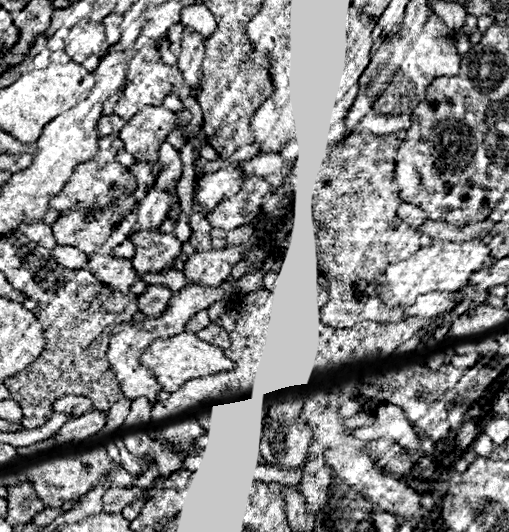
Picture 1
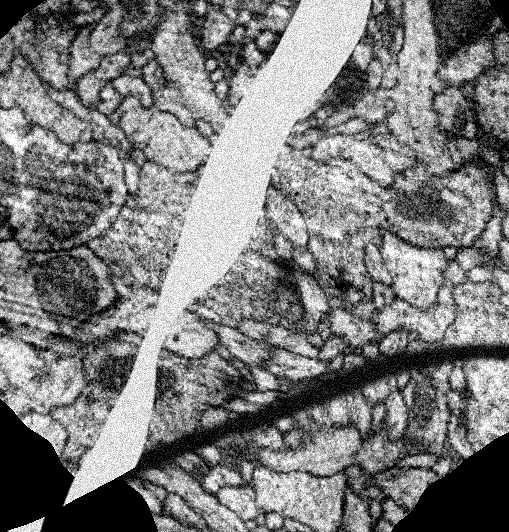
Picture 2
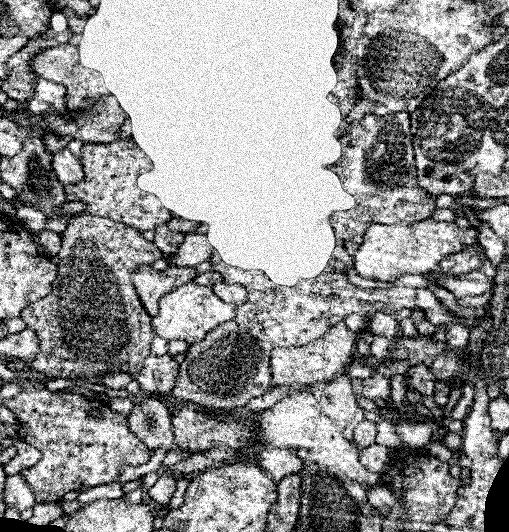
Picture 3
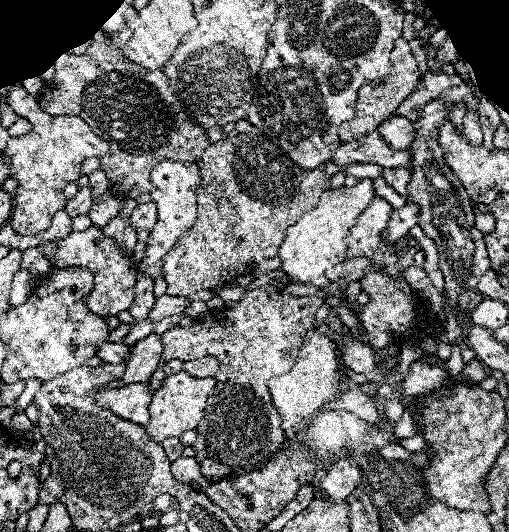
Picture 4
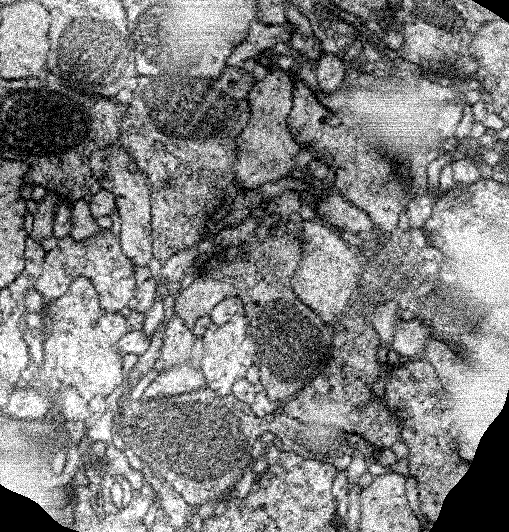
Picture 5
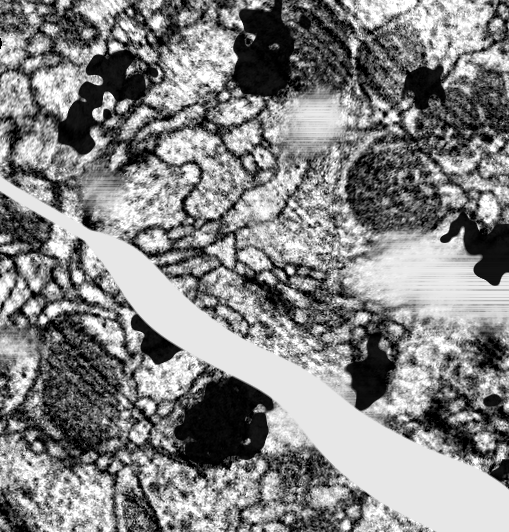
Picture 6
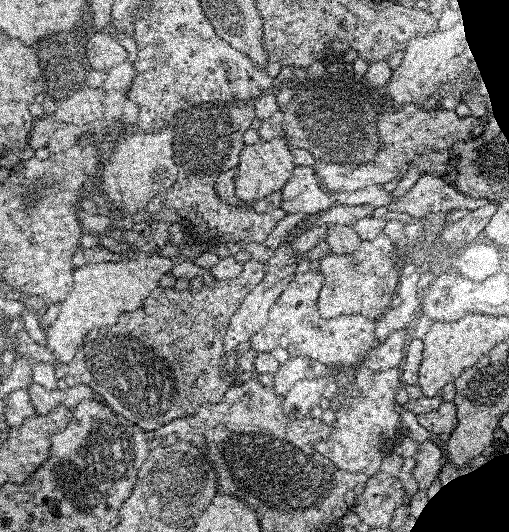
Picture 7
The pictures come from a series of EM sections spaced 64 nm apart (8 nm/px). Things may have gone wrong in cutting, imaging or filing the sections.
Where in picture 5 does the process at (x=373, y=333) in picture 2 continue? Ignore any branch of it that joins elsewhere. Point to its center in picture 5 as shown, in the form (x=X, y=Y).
(x=178, y=348)

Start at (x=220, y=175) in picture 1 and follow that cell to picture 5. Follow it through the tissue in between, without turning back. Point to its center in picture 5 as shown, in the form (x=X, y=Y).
(x=146, y=284)

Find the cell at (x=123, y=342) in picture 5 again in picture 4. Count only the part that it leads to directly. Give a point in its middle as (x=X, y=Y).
(x=109, y=353)

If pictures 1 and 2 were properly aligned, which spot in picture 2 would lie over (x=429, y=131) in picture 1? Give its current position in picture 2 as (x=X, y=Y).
(x=71, y=230)

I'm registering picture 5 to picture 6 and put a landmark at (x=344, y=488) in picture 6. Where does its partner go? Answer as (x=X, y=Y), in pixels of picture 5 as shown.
(x=409, y=253)

